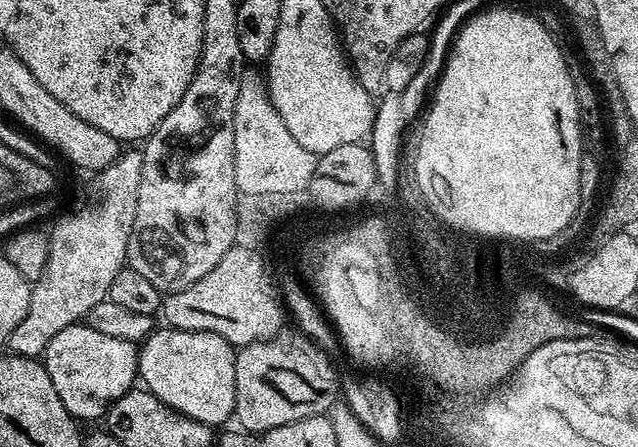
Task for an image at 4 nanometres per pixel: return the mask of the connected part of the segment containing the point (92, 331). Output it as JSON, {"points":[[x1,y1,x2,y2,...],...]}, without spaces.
{"points":[[85,324,64,328,47,344,44,365,60,404,68,408,75,420,101,419,117,398,127,394,138,378,139,347,128,340,116,340,116,336,104,336,96,328]]}

